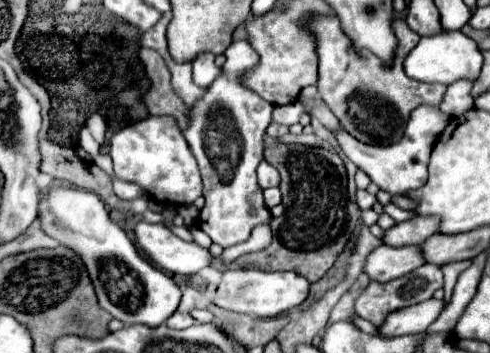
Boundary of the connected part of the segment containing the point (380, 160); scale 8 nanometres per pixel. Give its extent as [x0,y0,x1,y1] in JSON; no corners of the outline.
[332,105,450,195]

